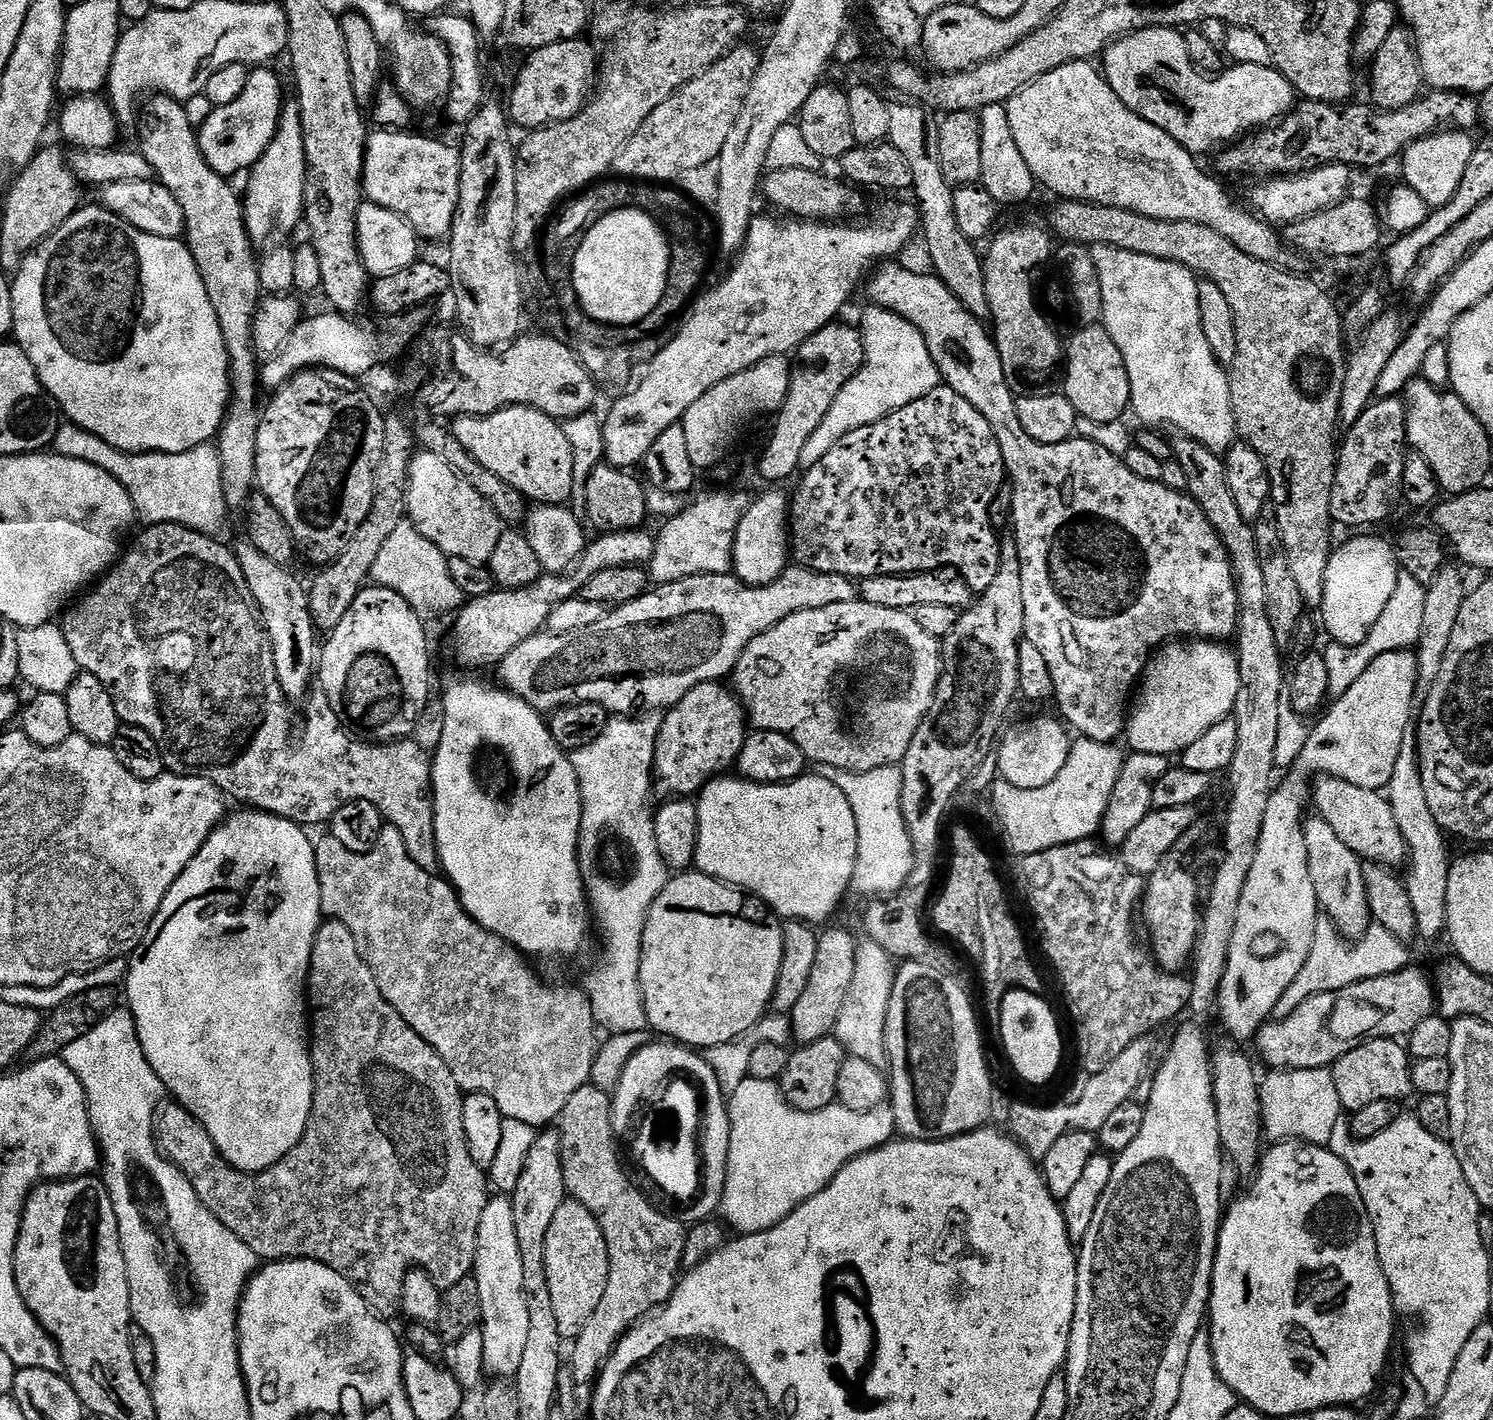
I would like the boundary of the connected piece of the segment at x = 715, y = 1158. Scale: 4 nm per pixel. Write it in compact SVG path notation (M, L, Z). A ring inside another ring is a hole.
M650 1042L630 1058L612 1096L612 1131L625 1149L632 1148L641 1170L656 1183L661 1198L669 1204L671 1215L691 1226L709 1219L720 1207L730 1150L728 1102L714 1070L710 1070L699 1051L675 1042L660 1043L664 1044ZM632 1099L636 1099L632 1108L624 1112L624 1100Z

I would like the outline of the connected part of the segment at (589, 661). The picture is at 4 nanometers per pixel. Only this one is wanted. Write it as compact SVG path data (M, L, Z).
M799 566L785 568L784 573L780 575L780 579L772 584L743 584L735 574L688 576L684 580L679 580L673 584L662 584L653 587L636 600L631 600L605 611L602 622L594 622L594 626L586 626L586 630L574 630L574 634L554 634L545 631L539 636L531 636L529 640L522 642L522 646L514 646L514 650L510 650L510 654L506 654L506 658L499 664L499 683L515 696L521 696L533 710L541 714L551 714L557 708L565 708L568 704L597 704L610 714L615 714L620 718L639 713L641 710L667 710L674 707L682 698L686 698L686 694L690 694L690 690L694 690L694 686L711 680L720 682L731 677L732 672L736 669L738 658L742 658L742 650L746 650L746 646L750 646L750 642L759 632L770 630L778 622L782 622L782 618L800 612L803 608L821 608L822 606L834 606L834 602L850 602L857 599L857 596L857 585L849 577L812 572L809 568Z

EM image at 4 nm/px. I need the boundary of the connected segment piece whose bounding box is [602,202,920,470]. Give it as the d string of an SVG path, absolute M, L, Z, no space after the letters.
M915 203L909 204L888 204L876 217L873 218L872 224L868 224L865 228L859 228L856 222L817 222L814 220L802 220L799 218L780 218L784 220L775 220L772 216L753 215L752 224L748 228L748 236L744 240L744 247L738 253L736 265L732 268L732 273L725 278L720 284L720 289L713 294L708 300L708 308L700 308L684 325L680 328L677 336L673 335L669 339L668 345L652 359L651 364L647 365L646 371L643 373L644 381L637 386L633 392L625 394L621 400L616 400L612 404L612 409L608 412L608 417L604 416L602 423L604 428L605 450L604 460L613 464L615 468L632 470L643 465L646 454L650 454L650 446L654 446L654 441L662 435L662 430L666 430L670 426L681 423L683 421L686 410L690 410L690 406L694 406L694 402L698 402L698 398L702 398L702 394L706 394L706 390L710 390L714 386L718 386L718 382L726 382L726 378L730 378L734 374L738 374L742 370L746 370L750 366L754 366L758 362L762 362L771 356L787 357L789 354L795 353L800 345L806 343L811 336L818 330L822 330L826 325L833 323L837 319L836 316L848 304L848 299L856 292L856 287L865 283L866 277L877 267L878 262L888 262L896 256L908 243L912 240L912 235L917 235L920 228L920 217L918 208Z

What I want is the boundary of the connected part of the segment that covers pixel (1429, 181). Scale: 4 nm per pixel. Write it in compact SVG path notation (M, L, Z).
M1455 130L1436 132L1432 136L1423 136L1403 152L1403 183L1412 188L1414 194L1419 194L1429 209L1444 208L1446 202L1454 198L1458 186L1462 186L1462 174L1466 174L1470 154L1474 154L1477 145L1477 141L1470 137L1468 132Z

